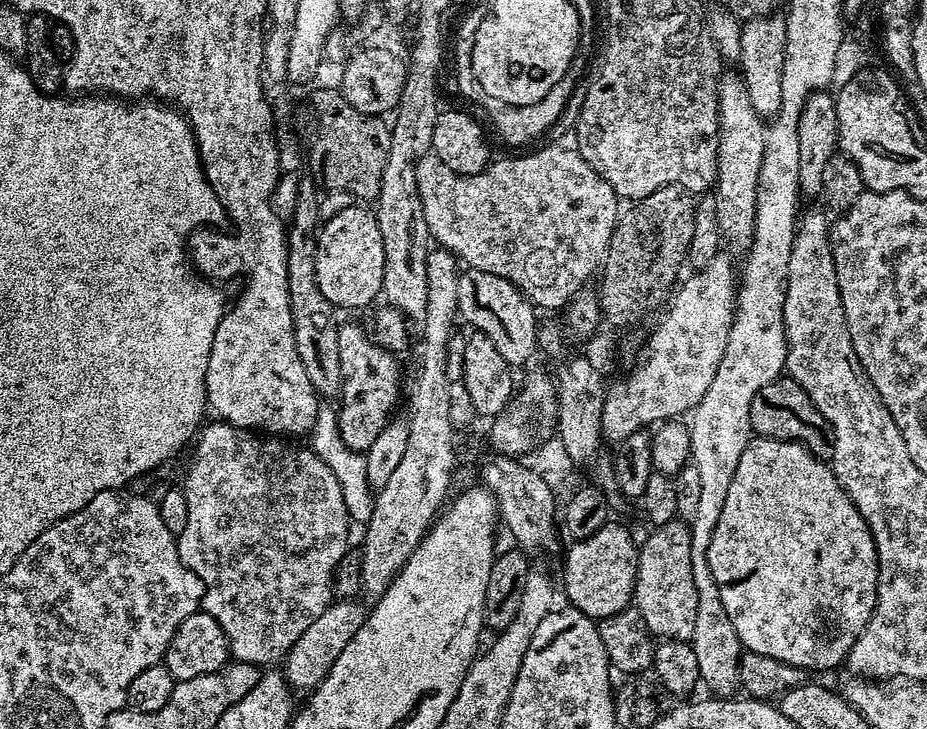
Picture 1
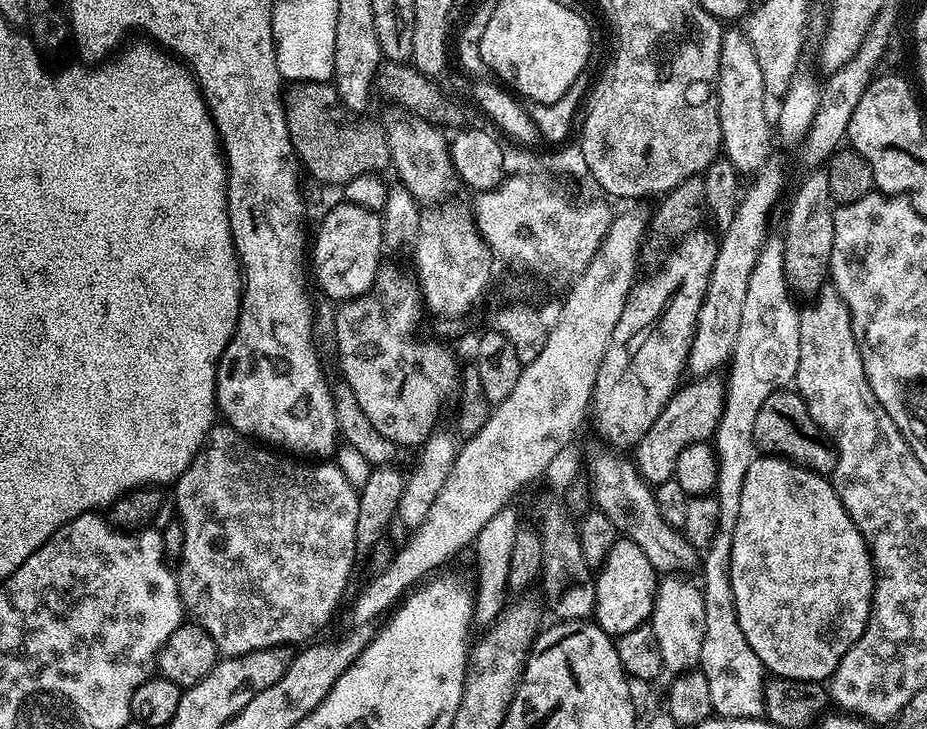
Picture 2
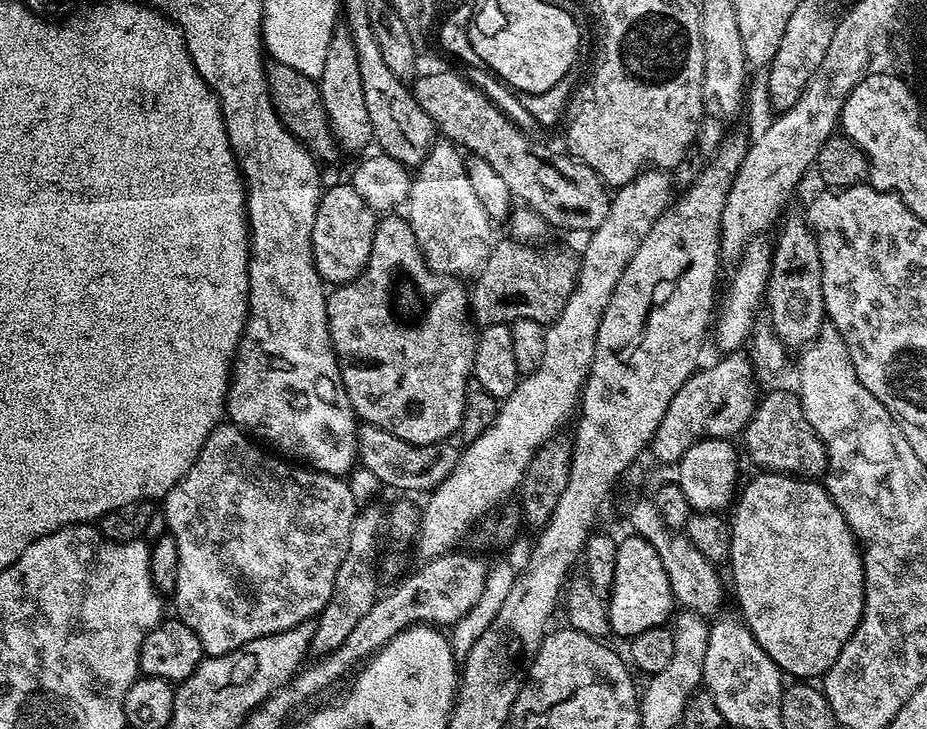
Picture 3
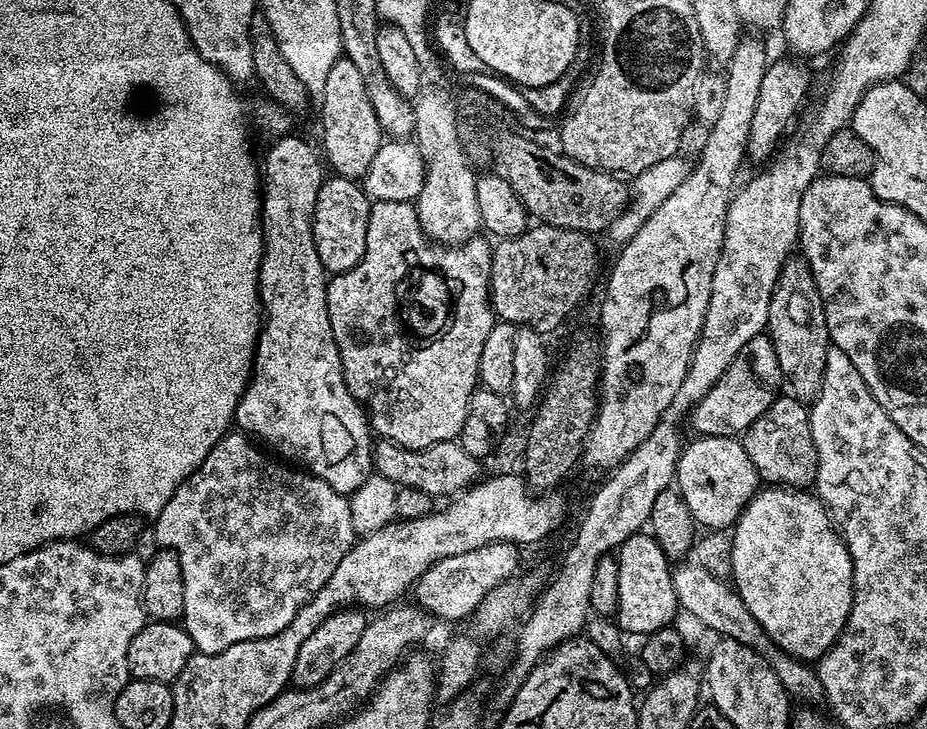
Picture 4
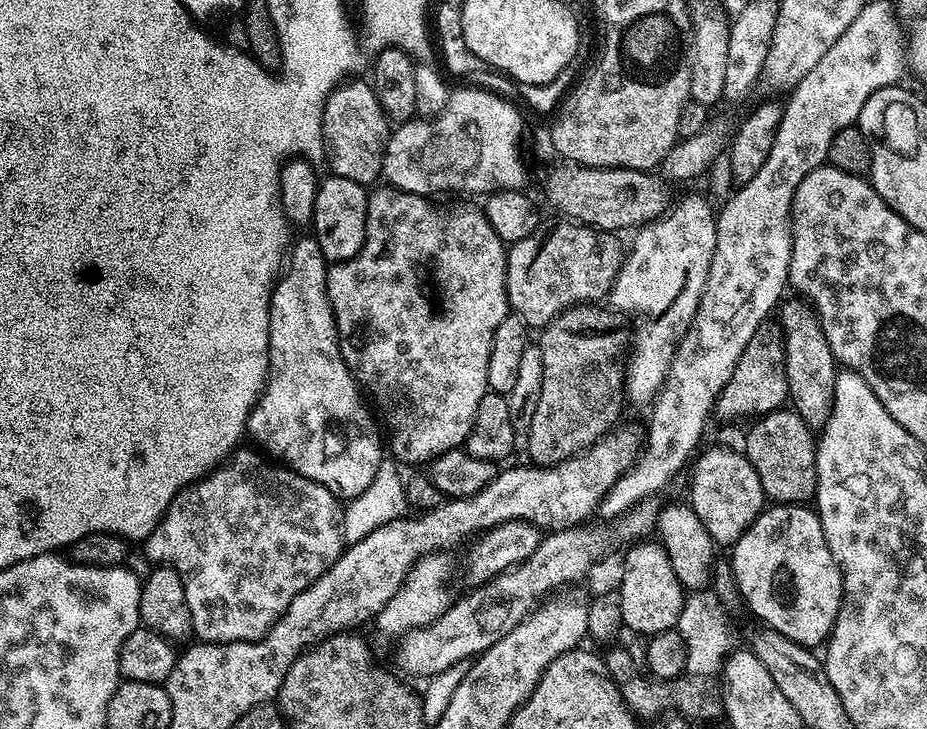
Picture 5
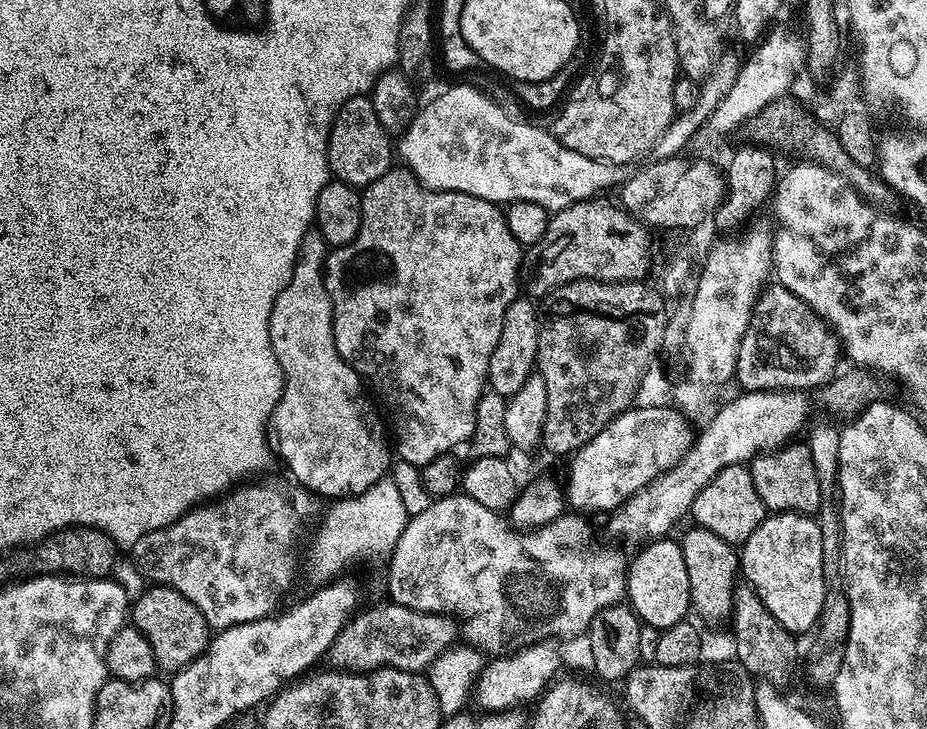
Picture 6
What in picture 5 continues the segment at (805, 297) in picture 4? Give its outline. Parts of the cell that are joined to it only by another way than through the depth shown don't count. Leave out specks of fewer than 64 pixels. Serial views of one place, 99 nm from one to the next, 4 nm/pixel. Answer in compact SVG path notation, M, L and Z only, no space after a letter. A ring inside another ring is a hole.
M785 299L778 308L778 316L780 312L778 322L784 330L784 365L788 379L788 400L808 428L823 430L834 406L838 365L826 342L826 334L822 334L816 309L803 299L795 299Z

